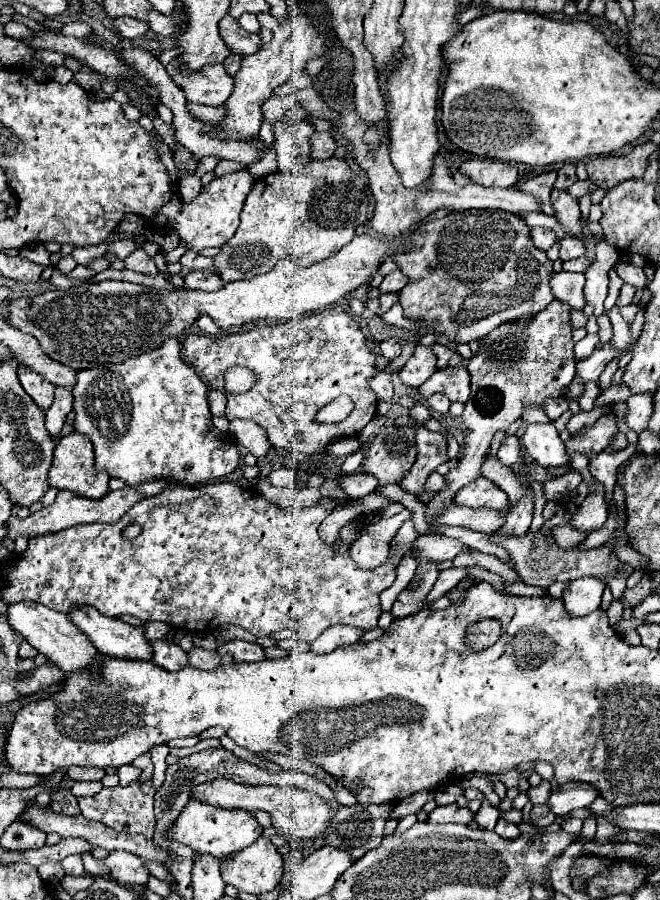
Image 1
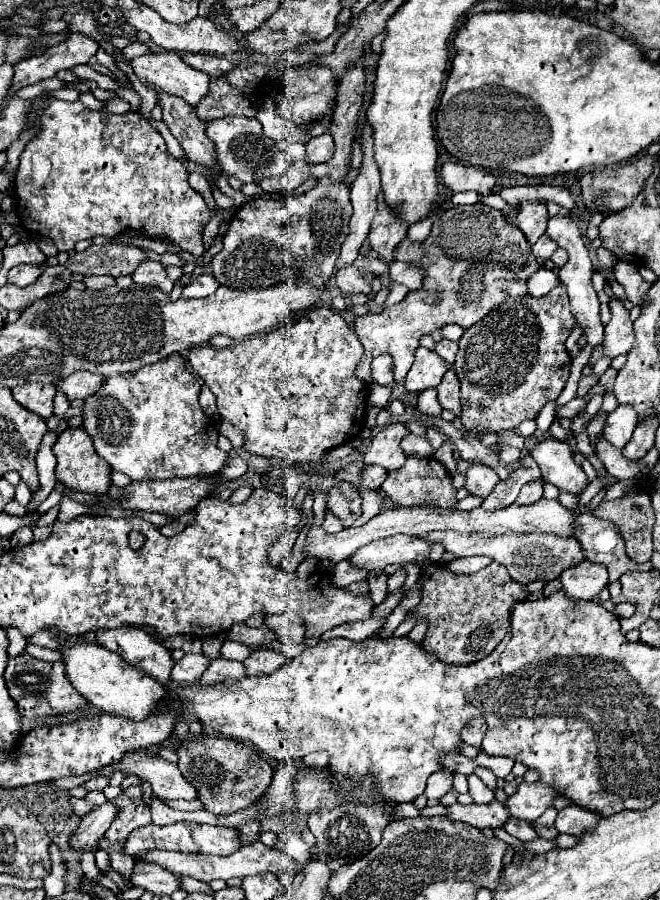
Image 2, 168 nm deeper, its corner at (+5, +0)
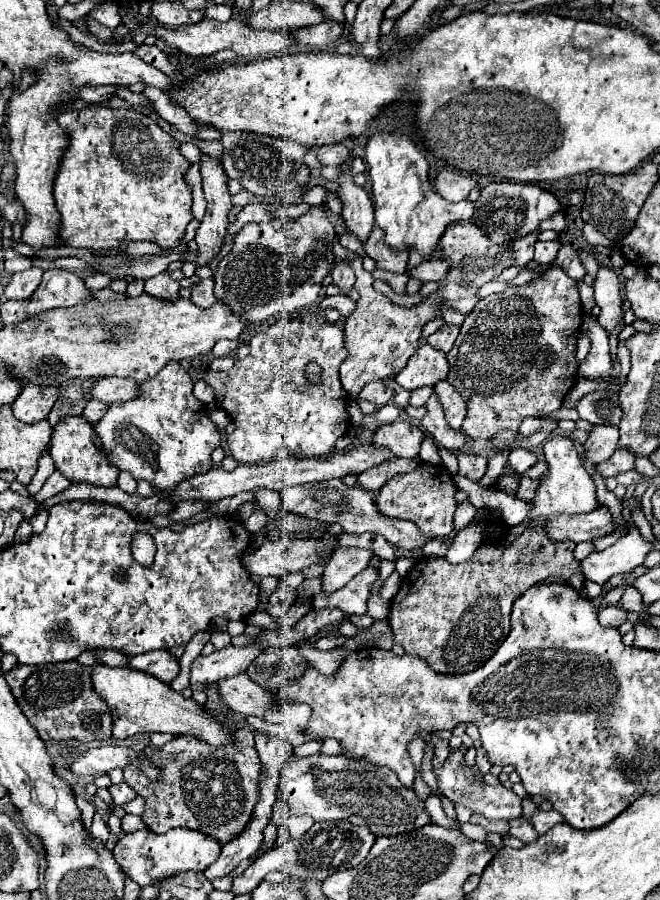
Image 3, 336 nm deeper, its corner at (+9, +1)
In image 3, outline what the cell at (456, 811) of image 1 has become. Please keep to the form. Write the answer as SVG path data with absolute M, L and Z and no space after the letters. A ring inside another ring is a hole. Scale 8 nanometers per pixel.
M472 814L472 820L470 820L472 824L478 824L478 826L482 826L484 830L488 830L488 832L498 832L498 834L508 834L508 822L502 822L502 820L498 820L498 822L490 822L490 820L486 820L486 818L482 818L482 816L476 816L476 814Z

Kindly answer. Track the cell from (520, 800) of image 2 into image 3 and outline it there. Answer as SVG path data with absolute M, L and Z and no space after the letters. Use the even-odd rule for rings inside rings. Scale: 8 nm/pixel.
M450 750L448 760L438 770L434 770L434 774L436 774L441 793L454 804L464 805L470 808L472 812L482 814L488 820L502 820L502 818L512 820L512 818L522 816L520 798L506 786L490 786L484 780L476 777L471 768L464 764L464 752L462 750Z

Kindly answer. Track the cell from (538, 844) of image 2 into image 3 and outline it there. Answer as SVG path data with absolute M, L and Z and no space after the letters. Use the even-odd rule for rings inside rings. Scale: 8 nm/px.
M459 822L459 825L461 832L463 832L463 834L466 837L479 842L487 841L488 832L484 830L481 826L472 824L470 822L466 823Z

